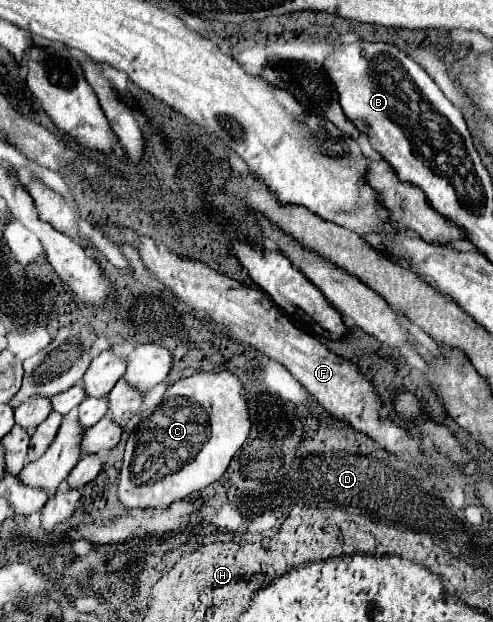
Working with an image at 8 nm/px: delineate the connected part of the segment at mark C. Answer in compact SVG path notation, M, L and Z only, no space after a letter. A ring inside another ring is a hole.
M228 370L198 372L176 380L168 386L154 412L138 422L126 442L118 474L120 504L128 510L166 508L210 486L226 472L230 460L246 442L250 428L246 390Z

